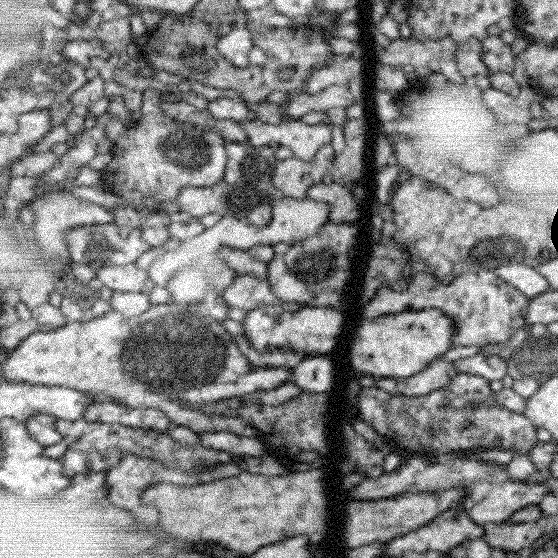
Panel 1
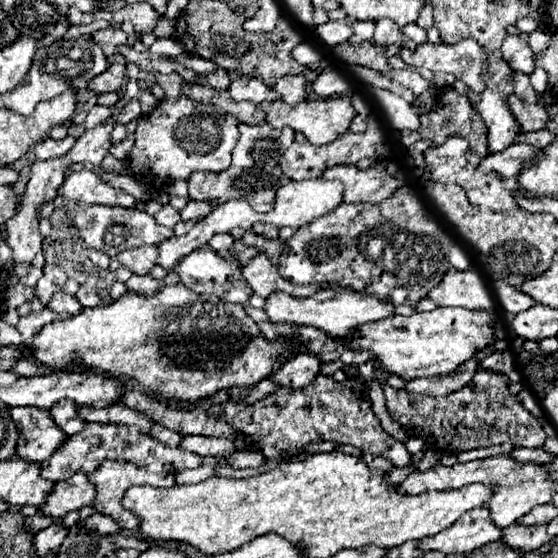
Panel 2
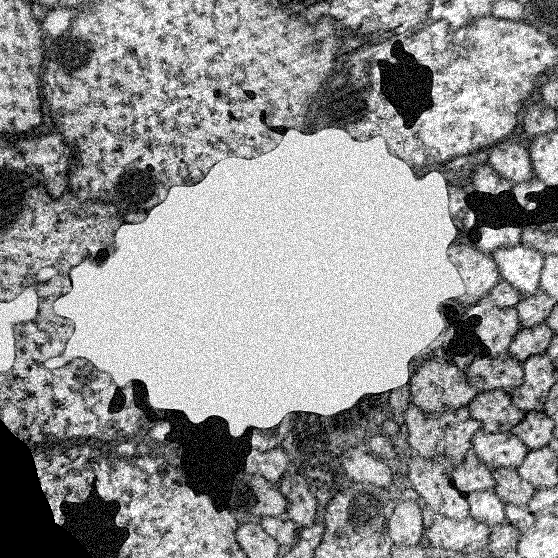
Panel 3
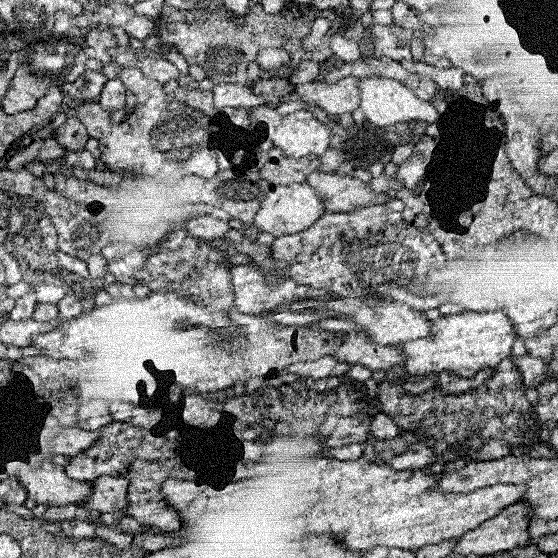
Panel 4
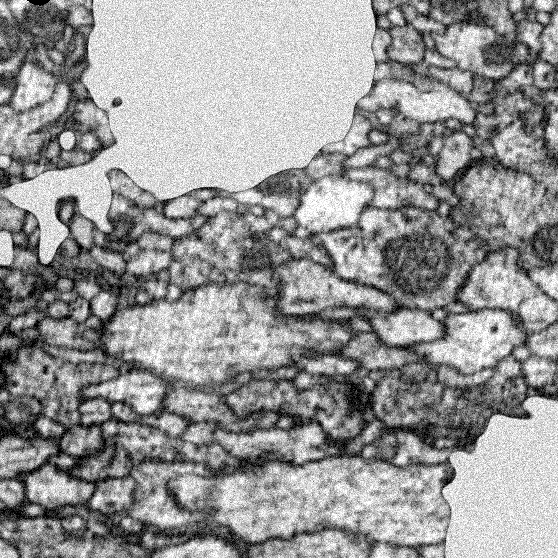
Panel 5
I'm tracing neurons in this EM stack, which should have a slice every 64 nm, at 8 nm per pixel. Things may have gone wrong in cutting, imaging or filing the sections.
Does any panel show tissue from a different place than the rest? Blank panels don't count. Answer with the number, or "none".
3

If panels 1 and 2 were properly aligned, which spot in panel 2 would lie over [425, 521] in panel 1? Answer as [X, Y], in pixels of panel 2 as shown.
[444, 522]

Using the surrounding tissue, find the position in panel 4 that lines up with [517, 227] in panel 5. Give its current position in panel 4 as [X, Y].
[485, 231]

